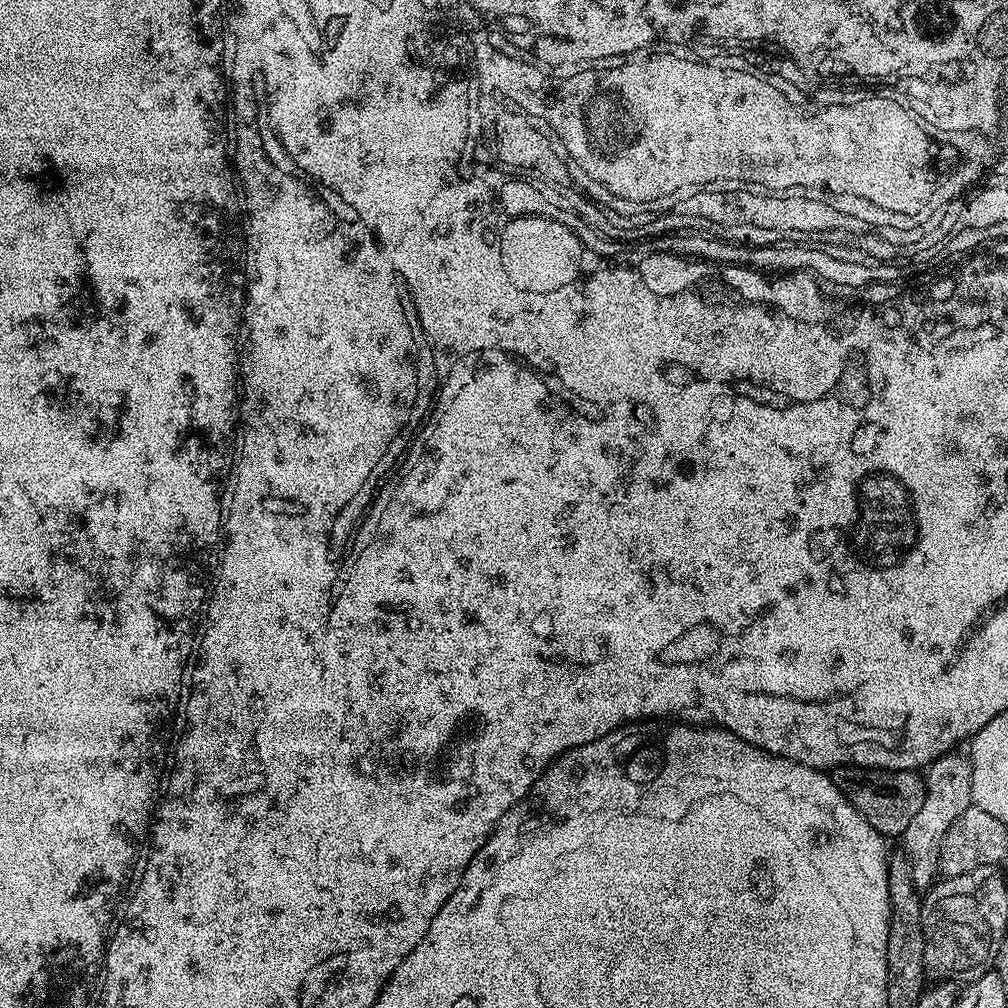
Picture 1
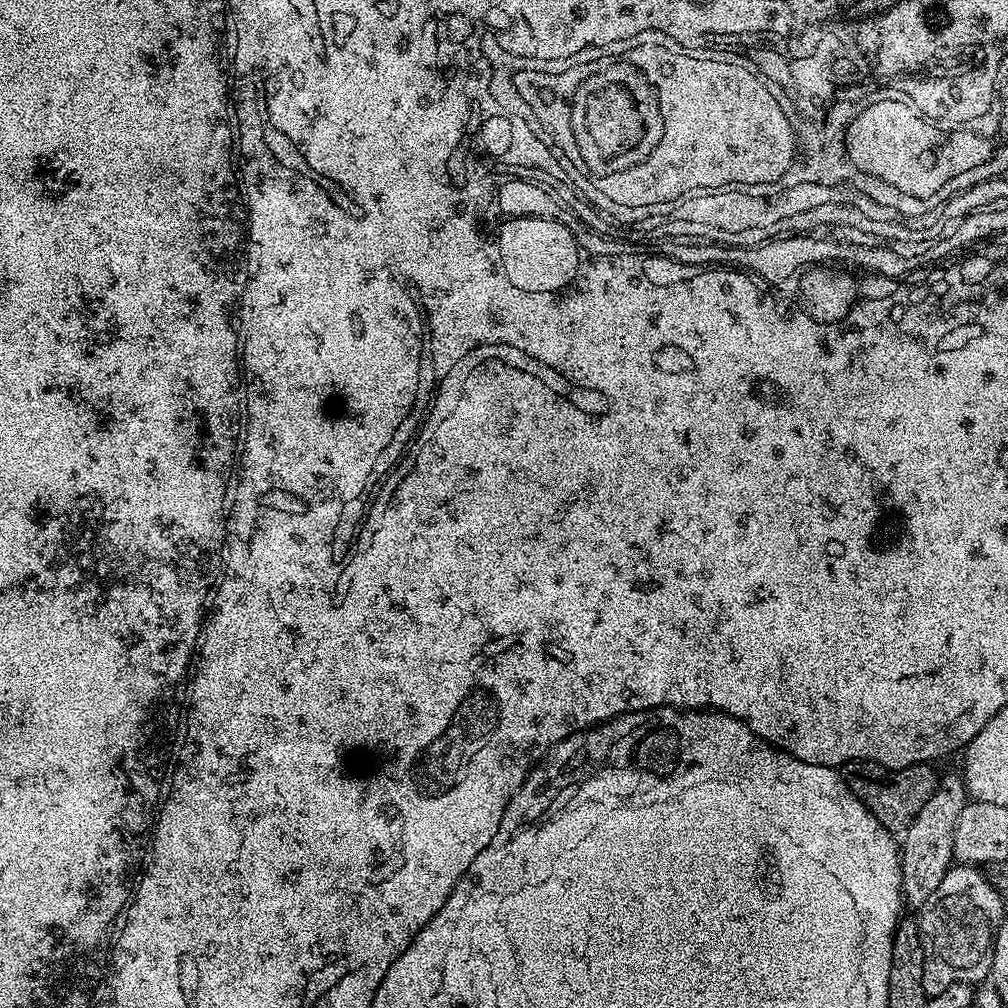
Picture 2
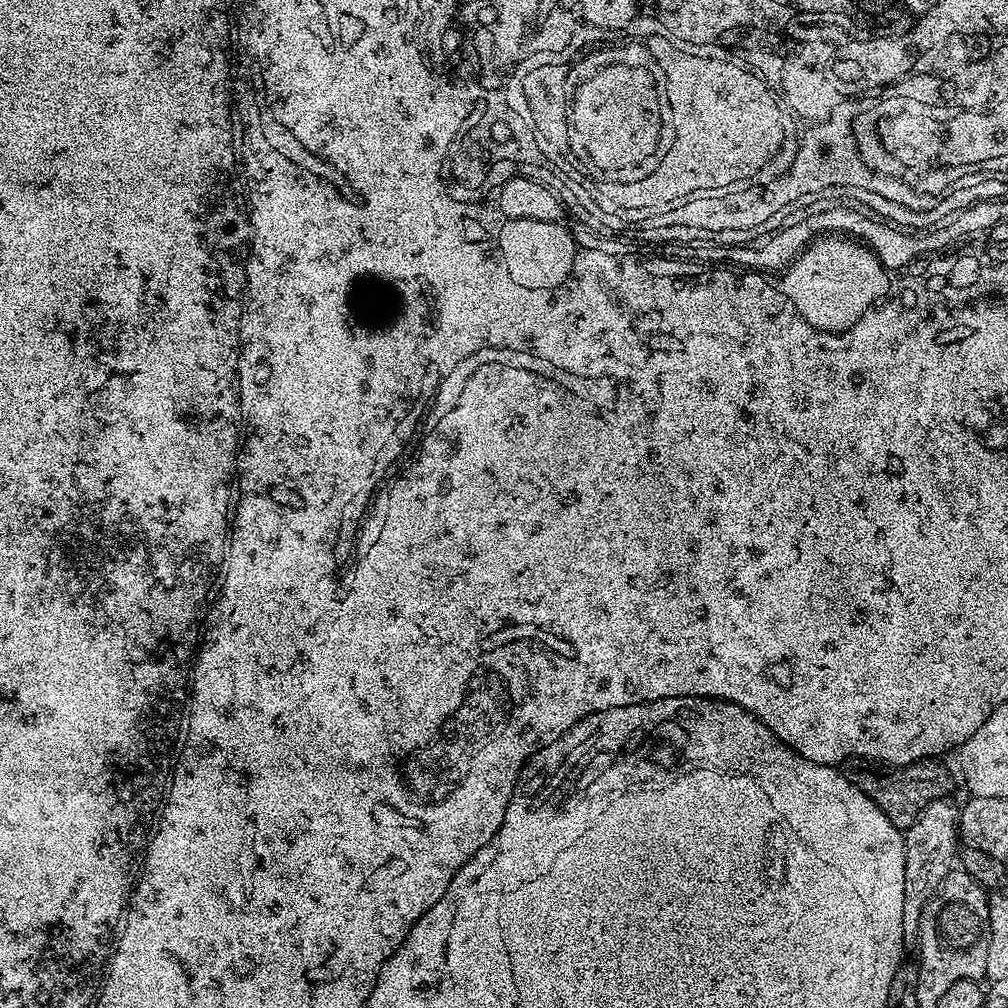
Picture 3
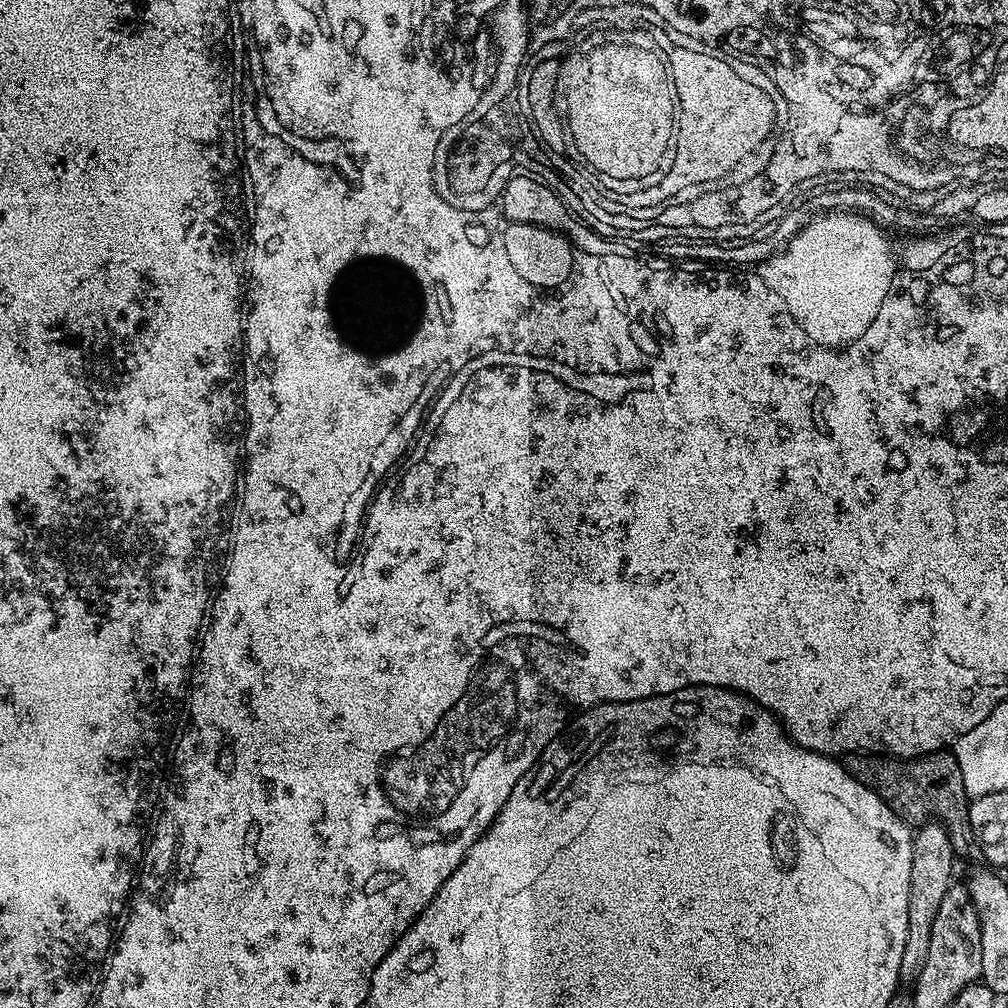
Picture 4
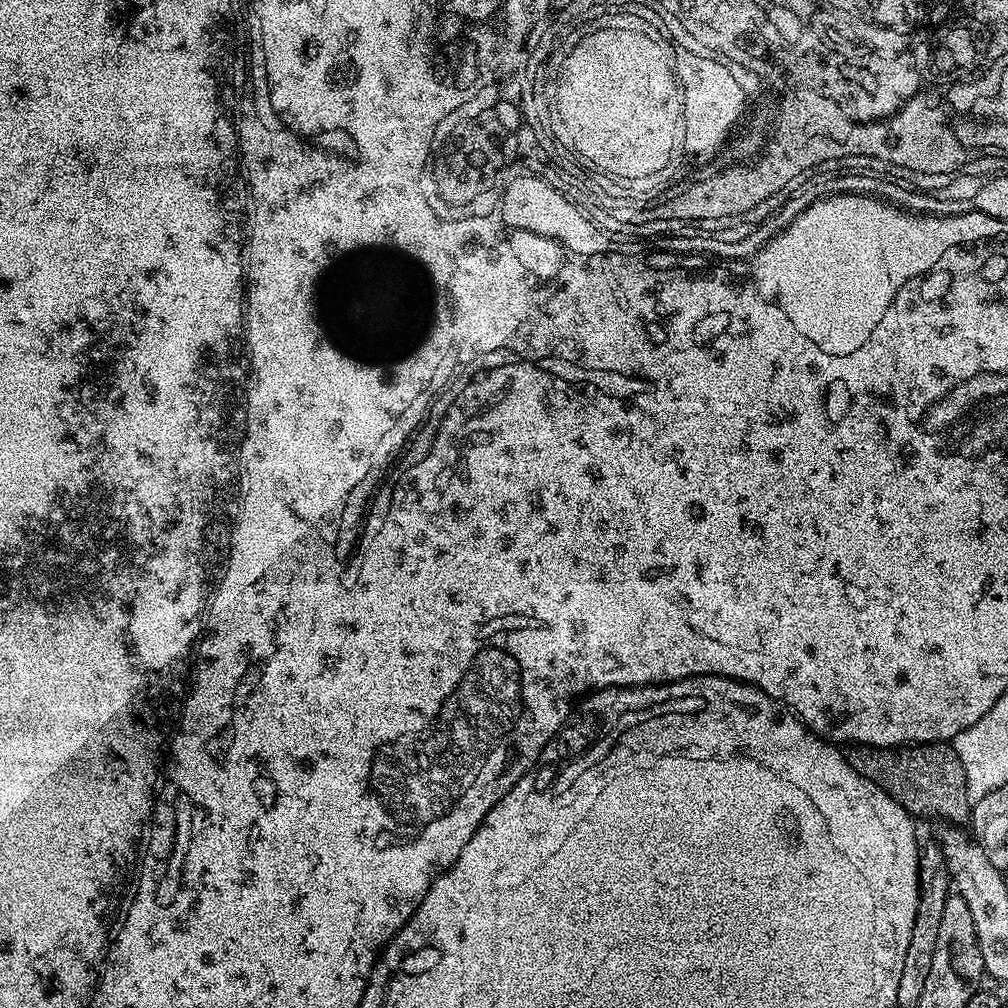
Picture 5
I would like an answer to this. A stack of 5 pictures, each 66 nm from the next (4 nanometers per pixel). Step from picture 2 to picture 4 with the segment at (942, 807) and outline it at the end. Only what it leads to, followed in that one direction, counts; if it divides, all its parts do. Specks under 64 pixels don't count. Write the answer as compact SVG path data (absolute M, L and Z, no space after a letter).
M924 822L915 829L910 840L910 863L908 866L908 909L906 910L906 946L900 951L902 966L900 979L905 985L915 985L920 976L922 966L926 966L926 954L930 954L930 934L934 926L934 914L938 914L938 906L946 890L954 883L952 876L952 840L948 829L939 822Z

